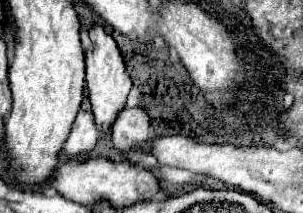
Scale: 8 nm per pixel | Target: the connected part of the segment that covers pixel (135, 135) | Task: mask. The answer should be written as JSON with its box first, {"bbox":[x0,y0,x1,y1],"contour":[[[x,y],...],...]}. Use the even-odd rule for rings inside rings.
{"bbox":[111,108,149,152],"contour":[[[125,108],[113,124],[111,142],[117,150],[129,152],[149,140],[149,116],[141,108]]]}

